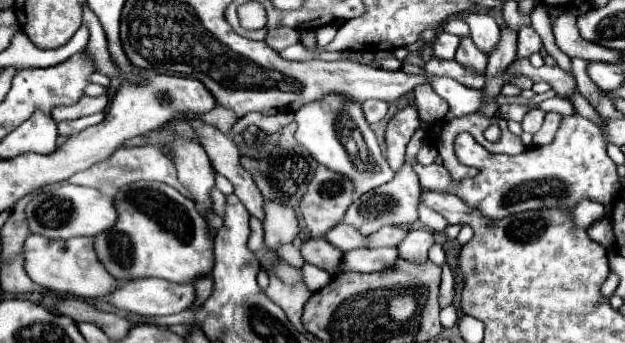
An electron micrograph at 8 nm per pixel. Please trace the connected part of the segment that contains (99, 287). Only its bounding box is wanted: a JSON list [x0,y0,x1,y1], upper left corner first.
[24,234,116,298]

